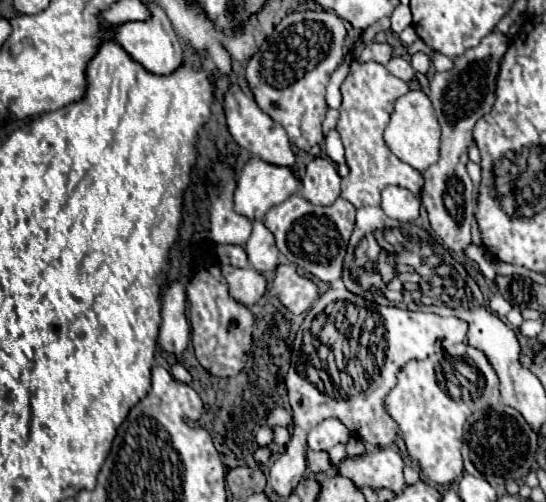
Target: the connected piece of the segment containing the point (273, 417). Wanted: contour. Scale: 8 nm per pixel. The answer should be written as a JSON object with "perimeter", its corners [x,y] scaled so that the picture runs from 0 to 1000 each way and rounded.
{"perimeter":[[[502,811],[498,819],[491,819],[491,831],[487,831],[487,847],[491,851],[505,851],[505,847],[516,847],[516,851],[527,851],[535,831],[535,823],[524,819],[524,815],[513,815],[513,811]]]}

